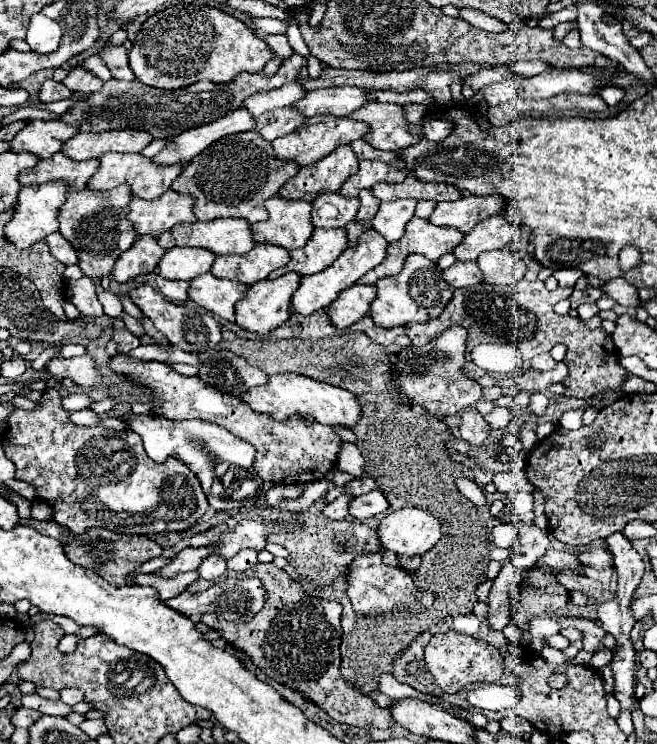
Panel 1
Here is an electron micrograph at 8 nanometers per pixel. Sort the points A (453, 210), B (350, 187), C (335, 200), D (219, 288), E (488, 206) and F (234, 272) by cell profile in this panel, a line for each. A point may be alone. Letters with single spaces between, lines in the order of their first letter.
A E
B
C
D
F

